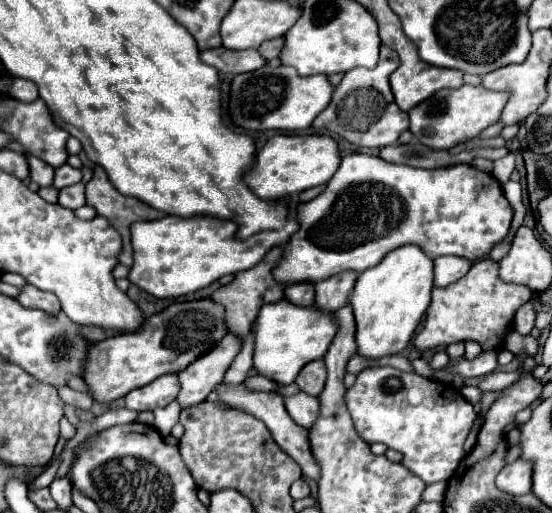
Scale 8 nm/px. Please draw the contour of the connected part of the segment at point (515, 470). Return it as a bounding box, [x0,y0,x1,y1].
[496,460,534,496]

